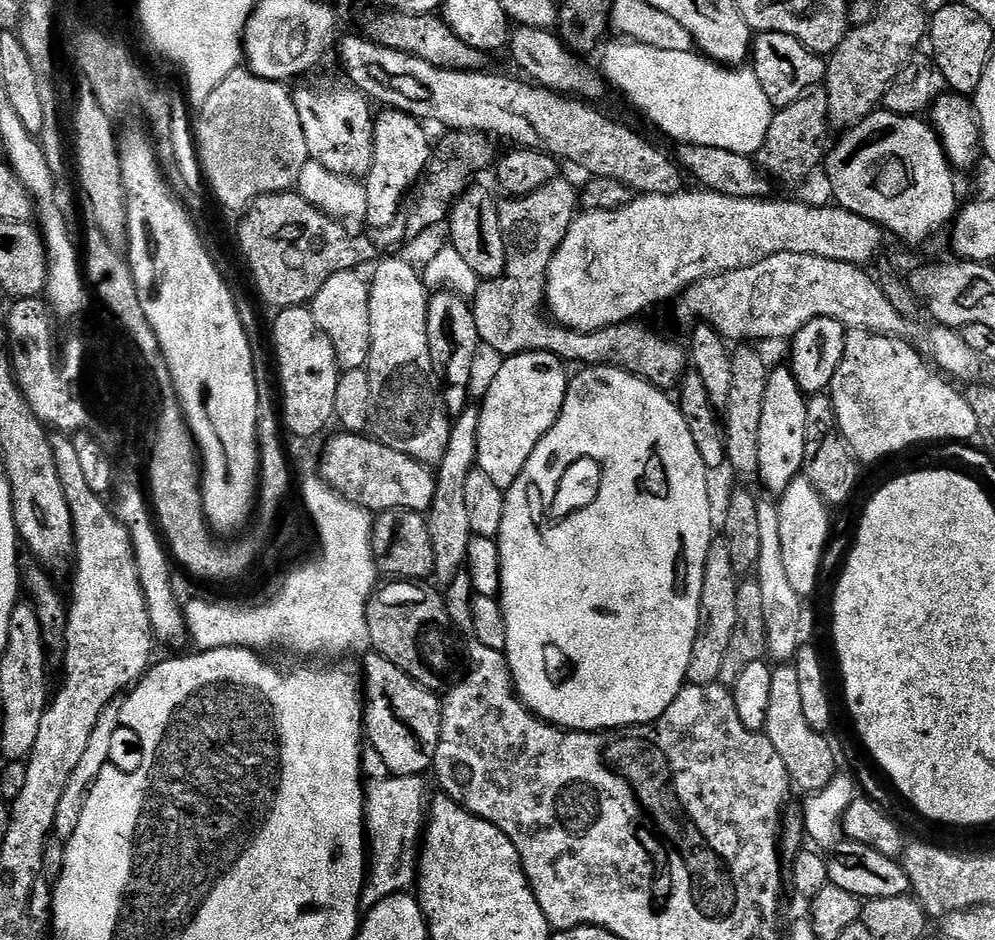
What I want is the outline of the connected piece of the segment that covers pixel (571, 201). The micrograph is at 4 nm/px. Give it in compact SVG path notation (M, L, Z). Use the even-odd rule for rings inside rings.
M565 178L551 180L546 186L534 190L525 196L508 198L500 204L500 221L502 222L502 238L506 242L506 266L500 277L485 279L477 283L476 295L470 303L474 314L474 324L480 335L481 345L485 349L493 348L501 352L501 357L517 356L523 352L553 352L559 360L580 364L576 366L599 366L601 368L623 368L624 371L642 378L647 384L659 388L661 392L671 393L679 389L684 373L689 371L690 356L676 340L663 336L656 328L643 324L643 319L623 320L604 329L602 334L585 334L564 328L546 315L548 299L548 271L550 262L554 262L554 254L558 246L566 238L570 226L576 221L580 208L580 192Z

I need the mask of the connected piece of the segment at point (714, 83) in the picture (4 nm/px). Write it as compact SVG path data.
M616 38L604 52L602 63L604 79L612 84L657 128L680 144L716 146L718 150L730 150L734 154L755 157L766 142L774 109L762 82L748 66L725 66L709 60L699 51L658 50L658 46L646 46L633 40Z

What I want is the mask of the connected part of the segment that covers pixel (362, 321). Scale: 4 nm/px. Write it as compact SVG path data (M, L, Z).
M356 270L334 274L334 278L330 278L310 301L314 322L318 322L326 338L334 342L334 354L344 370L364 368L370 358L370 284L360 275Z

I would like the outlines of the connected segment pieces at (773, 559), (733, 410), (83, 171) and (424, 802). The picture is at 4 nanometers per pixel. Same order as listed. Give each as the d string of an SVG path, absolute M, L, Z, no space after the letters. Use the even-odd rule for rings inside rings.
M758 499L758 531L762 554L758 554L758 562L754 569L758 581L762 607L766 613L766 642L768 656L776 662L788 662L795 657L802 647L800 641L800 623L804 620L802 597L790 586L790 578L786 578L786 565L782 563L782 518L780 505L775 499Z
M740 346L732 353L734 382L730 386L730 402L722 412L722 423L726 434L726 454L728 455L726 464L729 469L732 467L744 479L741 480L744 482L755 481L760 475L758 433L762 431L762 405L766 403L766 386L770 371L770 364L767 364L752 348L755 347Z
M88 86L83 88L74 114L78 176L85 194L90 198L95 227L102 230L112 245L122 248L128 242L128 205L122 182L118 132L116 136L115 121L105 114L92 89Z
M385 775L385 780L368 780L364 790L366 833L366 879L360 896L361 909L378 906L382 898L408 892L417 883L422 837L430 807L430 791L424 776Z

